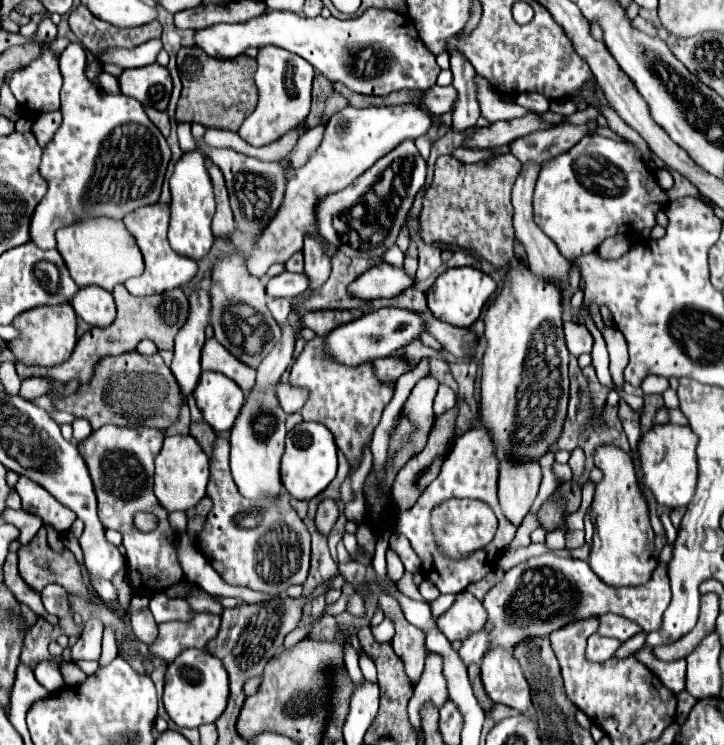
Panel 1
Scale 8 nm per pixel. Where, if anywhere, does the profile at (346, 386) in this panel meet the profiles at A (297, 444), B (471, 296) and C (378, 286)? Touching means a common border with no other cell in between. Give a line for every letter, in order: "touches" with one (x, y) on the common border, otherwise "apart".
A: touches (326, 427)
B: apart
C: apart

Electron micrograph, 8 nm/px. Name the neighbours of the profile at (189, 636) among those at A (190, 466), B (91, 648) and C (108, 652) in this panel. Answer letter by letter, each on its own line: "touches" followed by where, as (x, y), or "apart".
A: apart
B: apart
C: apart

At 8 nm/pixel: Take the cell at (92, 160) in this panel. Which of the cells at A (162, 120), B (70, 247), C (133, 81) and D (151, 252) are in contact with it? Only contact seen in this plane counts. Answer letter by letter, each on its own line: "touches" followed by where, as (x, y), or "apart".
A: touches (153, 123)
B: touches (81, 219)
C: touches (133, 98)
D: touches (139, 207)

